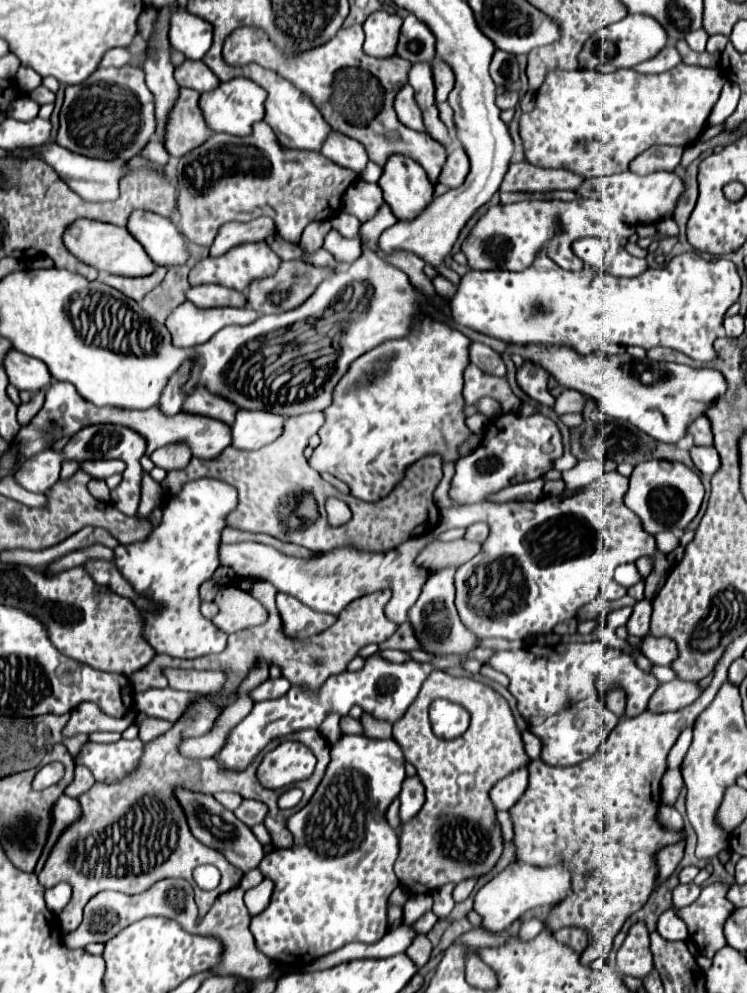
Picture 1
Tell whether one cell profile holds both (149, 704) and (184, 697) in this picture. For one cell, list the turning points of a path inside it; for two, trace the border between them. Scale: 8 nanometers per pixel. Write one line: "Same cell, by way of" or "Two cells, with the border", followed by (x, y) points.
Same cell, by way of (147, 698)

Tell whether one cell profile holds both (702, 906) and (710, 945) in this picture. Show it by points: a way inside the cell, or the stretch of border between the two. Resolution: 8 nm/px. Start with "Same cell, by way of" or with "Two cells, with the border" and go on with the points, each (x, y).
Same cell, by way of (708, 926)

